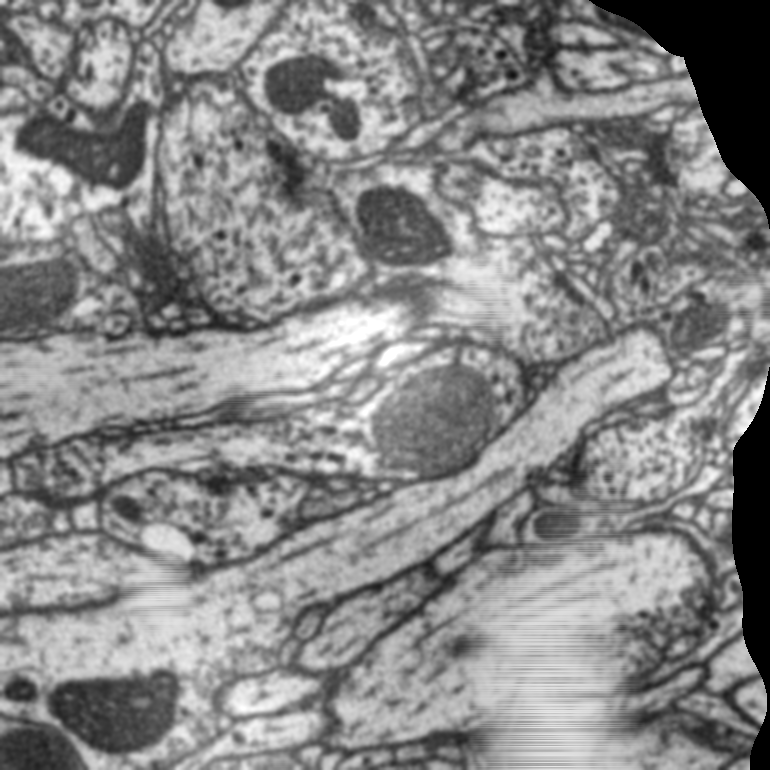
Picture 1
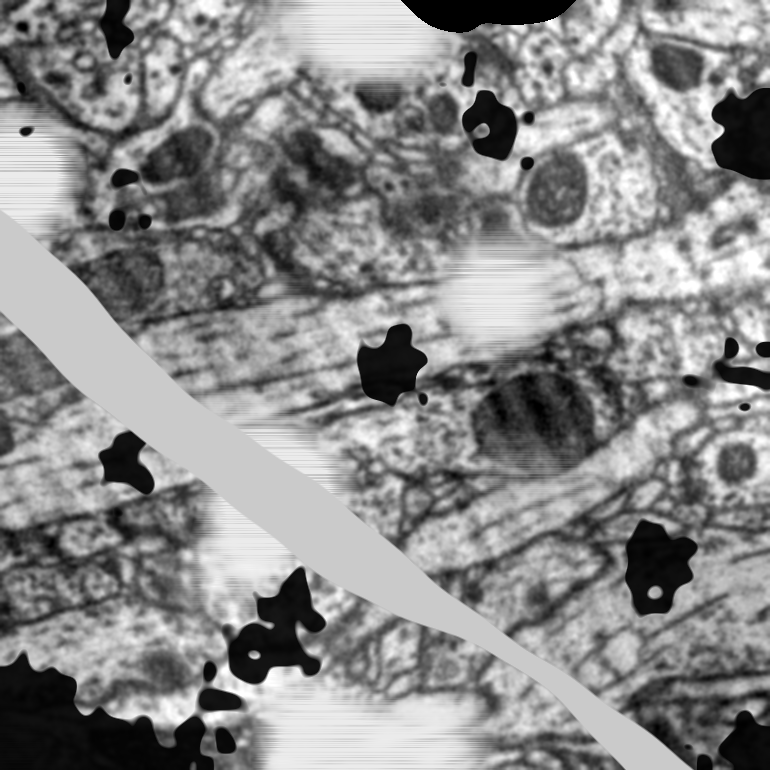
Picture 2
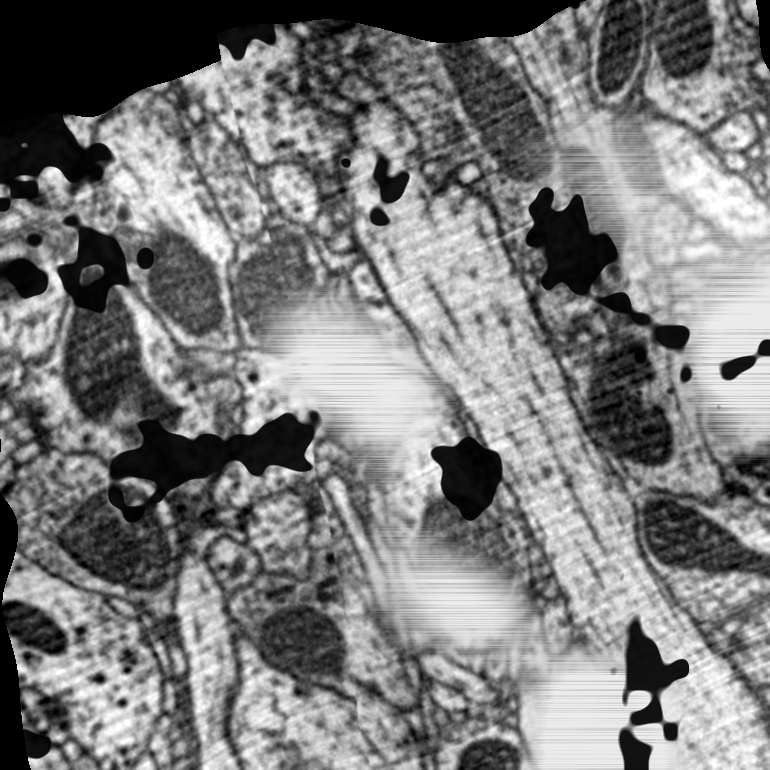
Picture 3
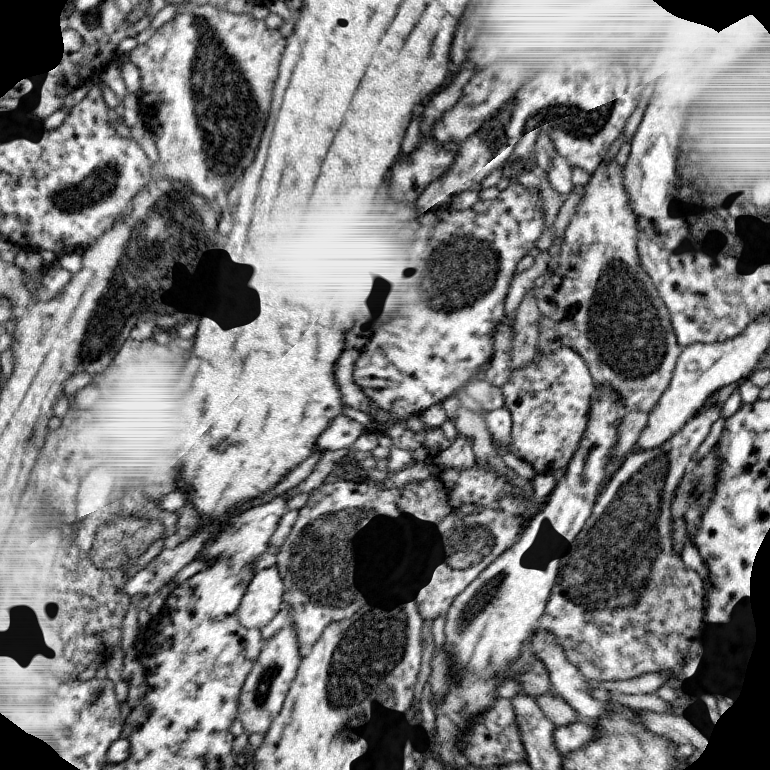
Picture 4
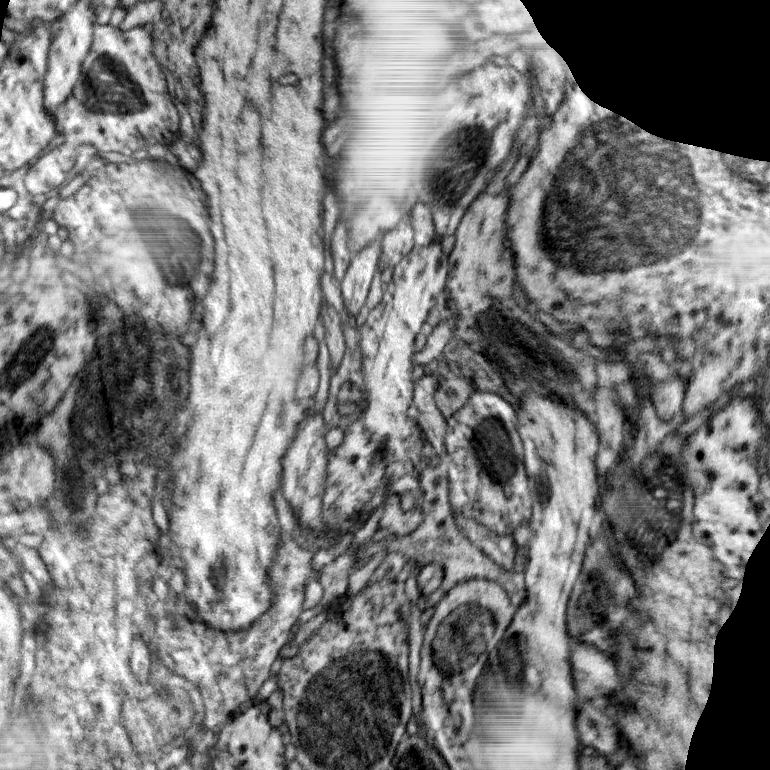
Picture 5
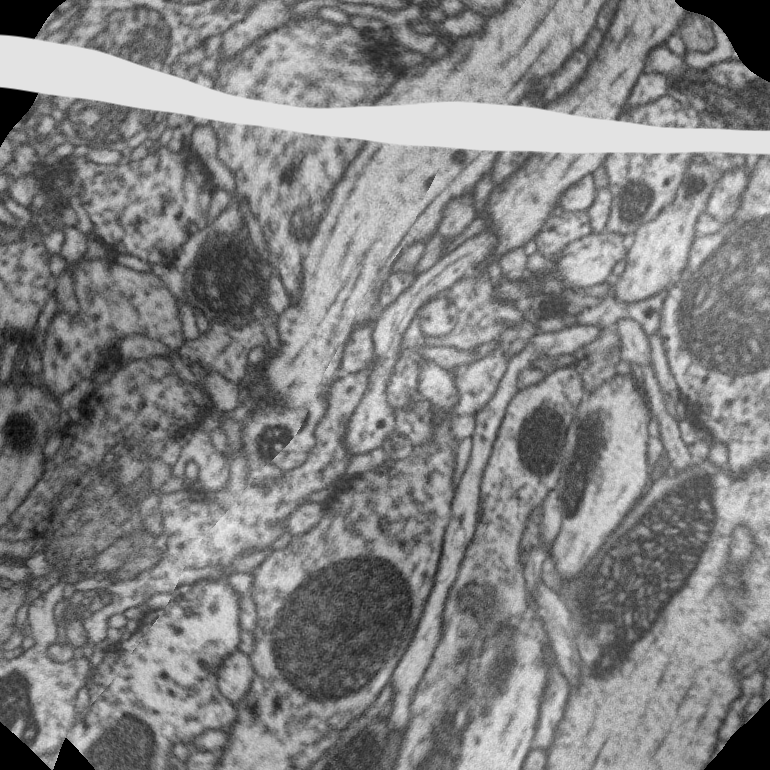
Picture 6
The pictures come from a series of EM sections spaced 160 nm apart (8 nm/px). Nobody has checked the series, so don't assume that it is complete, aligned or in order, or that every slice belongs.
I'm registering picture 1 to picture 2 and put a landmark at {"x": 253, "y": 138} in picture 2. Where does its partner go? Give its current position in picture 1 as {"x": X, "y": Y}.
{"x": 178, "y": 129}

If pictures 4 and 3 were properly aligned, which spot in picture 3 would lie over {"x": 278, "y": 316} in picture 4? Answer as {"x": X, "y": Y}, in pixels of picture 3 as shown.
{"x": 536, "y": 452}

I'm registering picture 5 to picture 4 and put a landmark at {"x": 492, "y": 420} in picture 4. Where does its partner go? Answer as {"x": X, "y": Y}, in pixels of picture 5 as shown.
{"x": 451, "y": 496}

